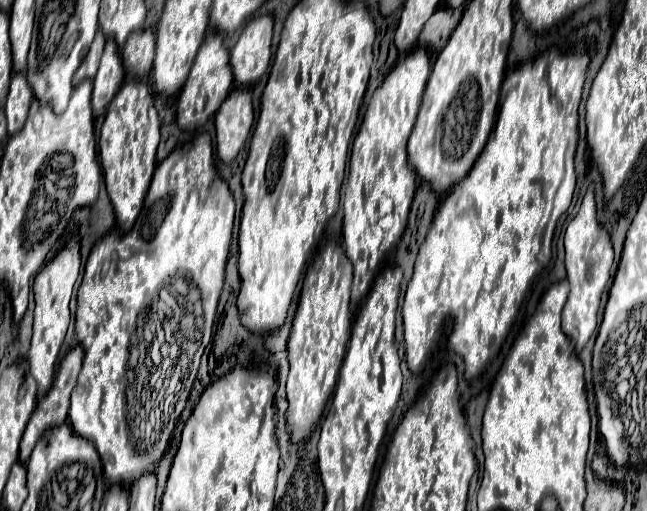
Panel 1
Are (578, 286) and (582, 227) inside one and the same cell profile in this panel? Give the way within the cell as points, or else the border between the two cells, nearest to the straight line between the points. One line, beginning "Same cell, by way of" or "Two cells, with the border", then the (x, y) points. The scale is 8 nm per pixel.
Same cell, by way of (573, 269)

